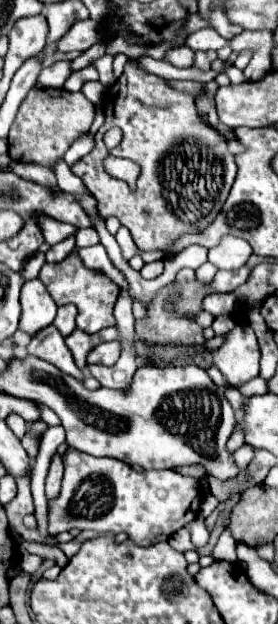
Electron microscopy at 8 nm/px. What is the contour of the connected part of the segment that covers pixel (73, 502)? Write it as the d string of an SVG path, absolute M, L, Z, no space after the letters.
M68 448L64 454L64 480L58 500L48 504L48 530L52 536L66 532L70 528L78 530L94 530L98 534L120 534L126 532L132 542L138 546L152 546L156 542L168 540L176 530L180 530L190 518L196 518L202 502L202 492L198 480L194 476L184 476L176 470L148 470L136 472L128 464L118 462L114 458L94 458L90 454L82 454L80 450Z

